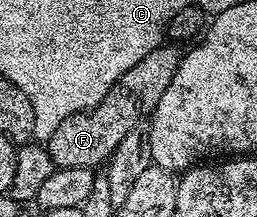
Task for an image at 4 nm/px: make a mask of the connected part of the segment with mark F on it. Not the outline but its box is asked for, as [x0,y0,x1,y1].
[46,44,185,168]

